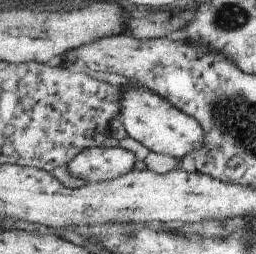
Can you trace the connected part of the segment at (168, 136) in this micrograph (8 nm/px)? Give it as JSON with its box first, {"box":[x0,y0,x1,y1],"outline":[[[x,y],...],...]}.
{"box":[120,81,205,160],"outline":[[[136,81],[129,82],[128,85],[122,86],[122,89],[124,89],[124,99],[122,99],[124,109],[120,113],[120,120],[131,137],[140,141],[151,151],[174,155],[181,160],[204,147],[205,129],[196,117],[178,109],[178,106],[174,105],[169,98],[164,98]]]}

